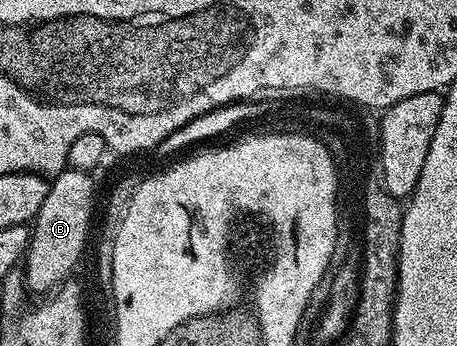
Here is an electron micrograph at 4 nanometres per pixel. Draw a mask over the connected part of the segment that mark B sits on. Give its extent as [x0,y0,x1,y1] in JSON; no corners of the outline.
[22,168,96,295]

